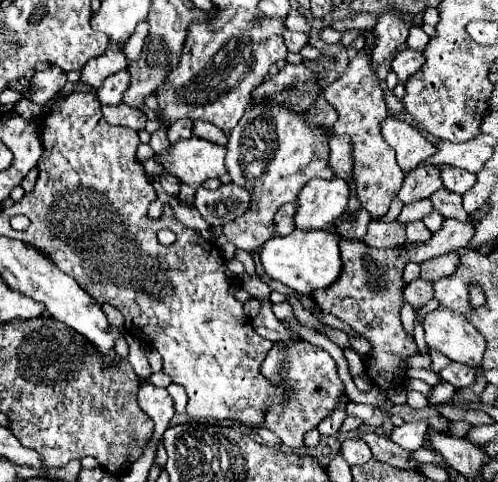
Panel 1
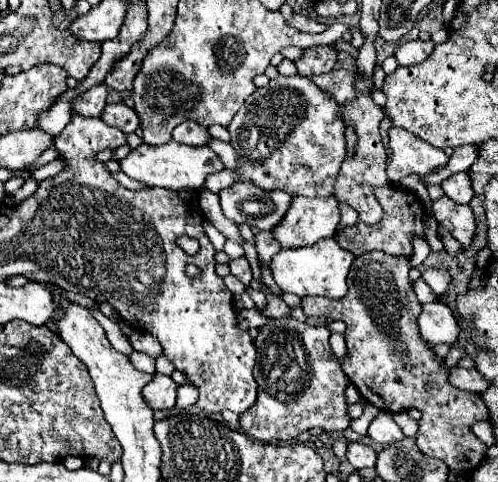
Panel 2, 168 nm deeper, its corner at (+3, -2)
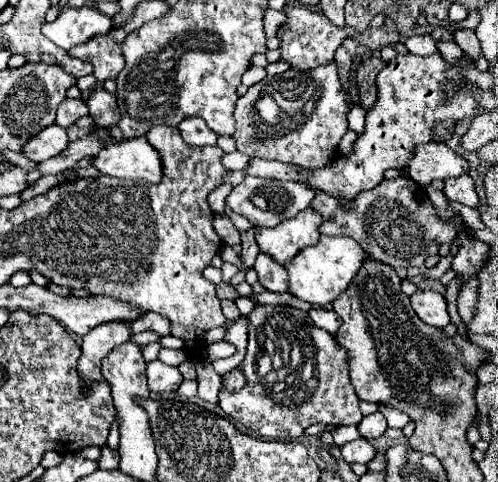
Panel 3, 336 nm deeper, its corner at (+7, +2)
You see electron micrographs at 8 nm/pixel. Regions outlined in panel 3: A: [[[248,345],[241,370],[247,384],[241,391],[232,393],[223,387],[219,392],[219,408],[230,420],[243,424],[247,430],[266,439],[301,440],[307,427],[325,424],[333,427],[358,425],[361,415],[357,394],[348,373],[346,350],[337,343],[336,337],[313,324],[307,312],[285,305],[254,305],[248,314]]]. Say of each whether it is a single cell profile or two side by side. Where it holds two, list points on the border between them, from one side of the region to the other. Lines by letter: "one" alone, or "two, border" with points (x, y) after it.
A: one

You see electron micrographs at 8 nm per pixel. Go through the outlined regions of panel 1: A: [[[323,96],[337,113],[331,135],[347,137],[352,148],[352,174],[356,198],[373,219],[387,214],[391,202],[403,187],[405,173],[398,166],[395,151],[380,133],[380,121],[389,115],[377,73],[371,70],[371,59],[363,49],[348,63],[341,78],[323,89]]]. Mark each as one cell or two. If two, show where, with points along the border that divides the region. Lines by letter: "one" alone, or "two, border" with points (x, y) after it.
A: one

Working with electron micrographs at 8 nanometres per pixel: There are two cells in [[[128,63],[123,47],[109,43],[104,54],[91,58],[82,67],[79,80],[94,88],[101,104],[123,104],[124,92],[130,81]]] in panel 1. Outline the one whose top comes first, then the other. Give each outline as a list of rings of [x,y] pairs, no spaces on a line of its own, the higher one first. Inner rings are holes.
[[[109,43],[108,49],[101,56],[91,58],[89,62],[82,67],[80,81],[92,86],[94,90],[100,89],[100,86],[112,74],[117,74],[120,70],[128,67],[129,60],[126,59],[123,47],[115,43]]]
[[[124,68],[117,74],[112,74],[100,86],[100,89],[95,90],[96,97],[100,99],[103,105],[118,105],[123,104],[125,89],[129,88],[129,69]]]

